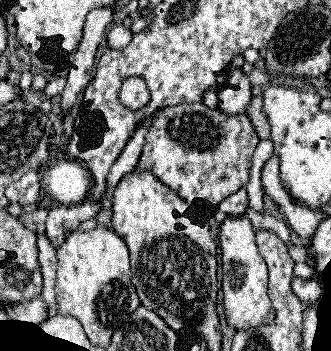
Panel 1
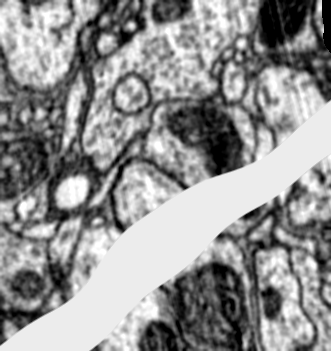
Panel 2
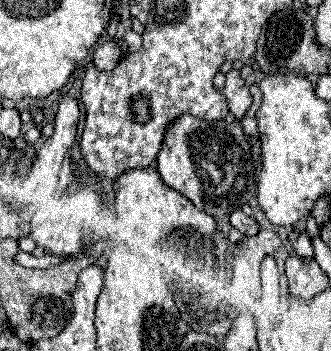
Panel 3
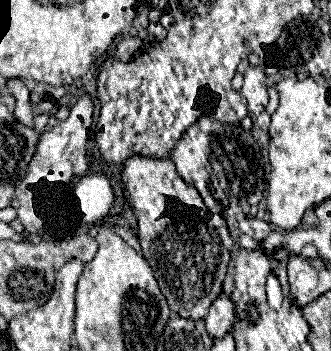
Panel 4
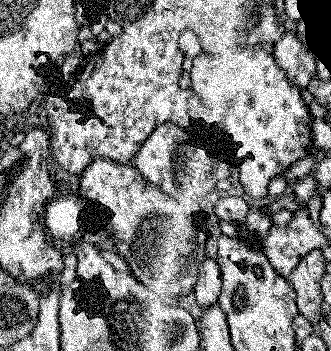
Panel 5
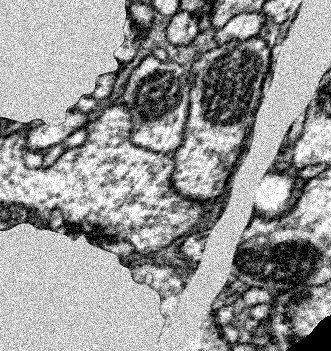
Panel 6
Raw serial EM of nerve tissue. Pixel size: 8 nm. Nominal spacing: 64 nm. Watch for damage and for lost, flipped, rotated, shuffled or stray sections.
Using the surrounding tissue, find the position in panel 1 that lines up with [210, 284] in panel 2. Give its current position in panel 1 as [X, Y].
[171, 247]

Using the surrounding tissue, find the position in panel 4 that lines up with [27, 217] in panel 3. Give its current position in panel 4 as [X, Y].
[14, 192]

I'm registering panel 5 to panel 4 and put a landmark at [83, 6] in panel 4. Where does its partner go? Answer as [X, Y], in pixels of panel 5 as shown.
[23, 28]

